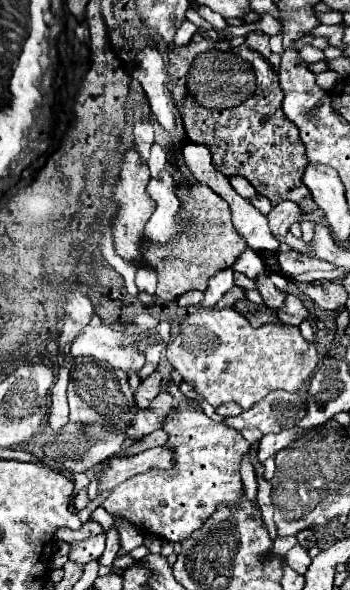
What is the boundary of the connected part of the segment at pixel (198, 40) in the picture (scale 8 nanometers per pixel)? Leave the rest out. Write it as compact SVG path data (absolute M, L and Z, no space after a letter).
M197 32L187 46L173 48L169 52L167 88L171 90L175 106L183 116L183 126L189 140L209 148L213 164L215 168L219 168L219 172L225 172L227 176L247 178L261 196L271 200L273 206L283 200L291 200L305 214L315 212L319 206L313 202L311 192L303 184L303 172L307 168L305 148L299 138L297 126L283 116L283 92L279 88L277 78L272 82L274 72L270 64L260 57L253 62L257 82L255 92L251 92L247 100L241 100L231 108L203 108L203 104L199 104L199 100L195 100L195 96L187 92L187 64L191 68L191 64L195 64L195 56L199 56L199 52L207 52L207 48L217 48L217 44Z

